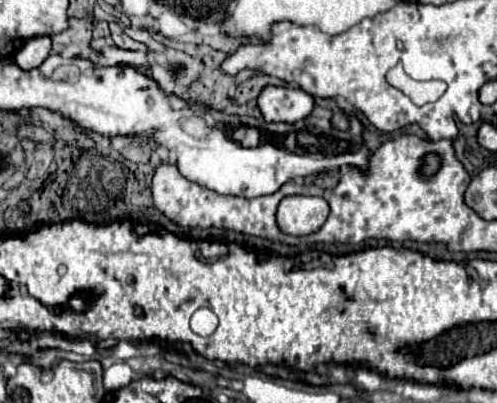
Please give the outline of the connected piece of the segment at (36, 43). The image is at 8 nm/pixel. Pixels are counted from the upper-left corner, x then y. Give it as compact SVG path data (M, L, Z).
M38 36L36 40L28 40L28 44L16 54L16 64L24 70L36 68L36 64L42 64L42 60L50 54L50 38Z

